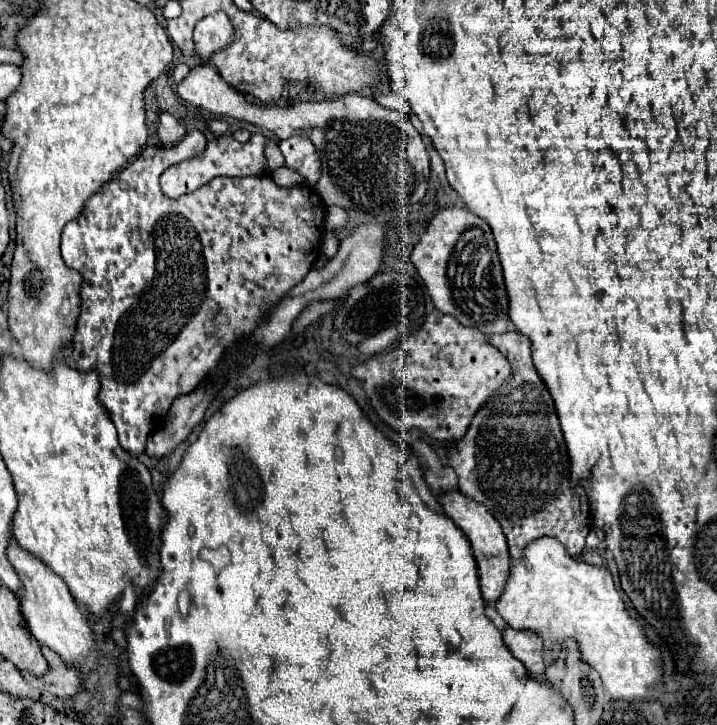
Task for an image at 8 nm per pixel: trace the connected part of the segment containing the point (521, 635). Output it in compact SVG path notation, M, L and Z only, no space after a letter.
M512 627L504 629L504 641L512 655L524 663L530 675L538 677L546 671L544 639L534 631L516 631Z

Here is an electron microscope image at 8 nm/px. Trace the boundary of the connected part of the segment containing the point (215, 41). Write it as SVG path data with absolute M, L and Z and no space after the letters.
M218 11L204 17L194 29L194 45L198 57L202 61L208 61L212 53L226 47L232 41L232 35L234 29L230 29L230 19L226 19L226 13Z

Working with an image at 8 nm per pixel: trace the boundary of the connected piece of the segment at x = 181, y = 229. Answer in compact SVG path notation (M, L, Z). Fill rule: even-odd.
M194 130L185 135L184 139L174 147L162 147L162 145L146 147L132 163L126 165L126 169L122 169L114 179L110 179L106 185L102 185L100 191L94 193L94 197L90 197L86 201L82 215L76 217L74 221L66 223L66 227L62 231L62 245L60 245L62 259L66 261L68 267L76 269L82 275L82 289L80 289L82 311L80 311L78 327L76 327L76 333L72 339L72 343L74 343L72 357L80 371L98 371L100 373L100 383L102 383L100 401L110 411L110 419L116 425L118 439L124 441L124 449L132 455L144 451L146 439L156 429L156 417L166 417L172 401L178 395L194 391L200 385L200 381L212 369L218 367L218 361L224 355L224 351L230 347L230 343L248 335L250 329L256 329L260 325L260 321L264 321L270 315L270 311L280 303L280 299L306 277L306 273L312 269L312 263L318 257L322 235L324 235L326 207L324 207L320 195L314 193L314 189L310 185L298 185L292 189L280 187L274 183L270 173L262 173L256 177L216 177L210 183L202 185L200 189L186 193L178 199L166 197L160 189L160 175L168 167L199 155L205 149L206 142L203 133Z

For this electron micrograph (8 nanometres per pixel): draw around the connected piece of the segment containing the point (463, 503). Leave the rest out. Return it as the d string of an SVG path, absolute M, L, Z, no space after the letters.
M452 489L452 491L446 491L438 497L440 505L444 507L446 515L464 531L464 535L468 537L470 545L472 545L472 553L474 553L474 559L476 559L476 567L478 567L478 579L480 579L480 589L482 589L482 595L484 595L484 601L486 603L494 603L504 585L506 585L506 577L510 573L510 555L508 555L508 549L506 549L506 537L502 537L502 529L498 525L498 521L488 513L488 509L462 495L460 489Z

